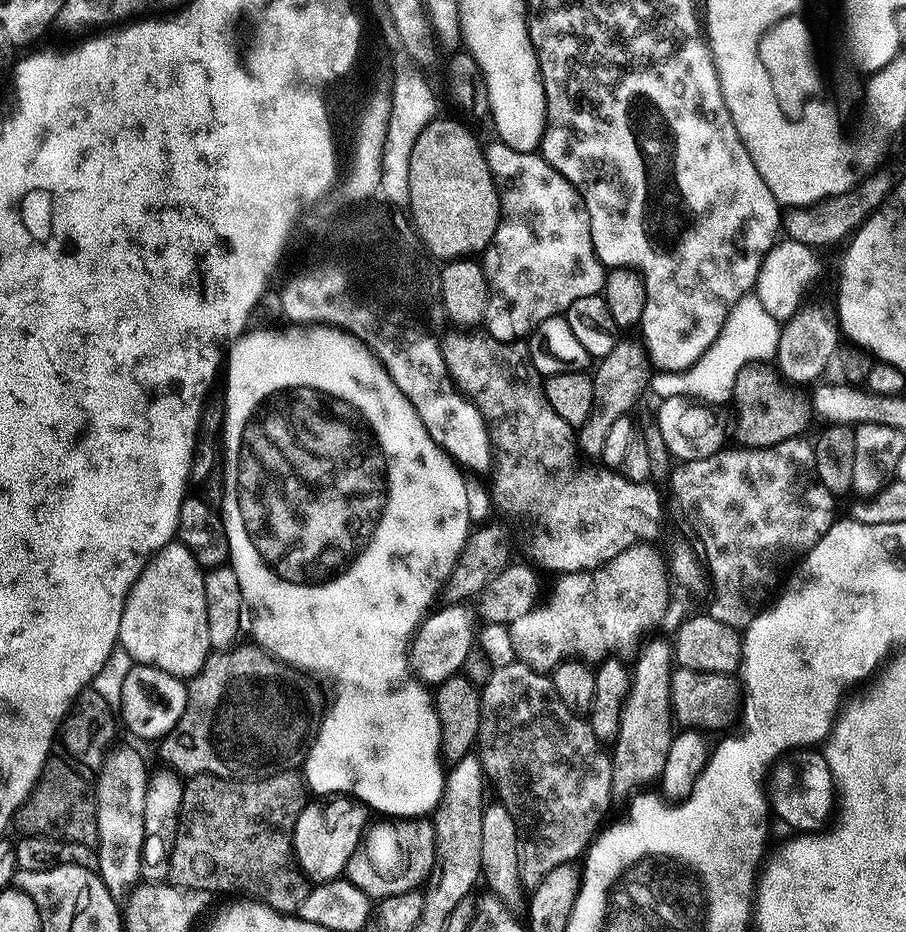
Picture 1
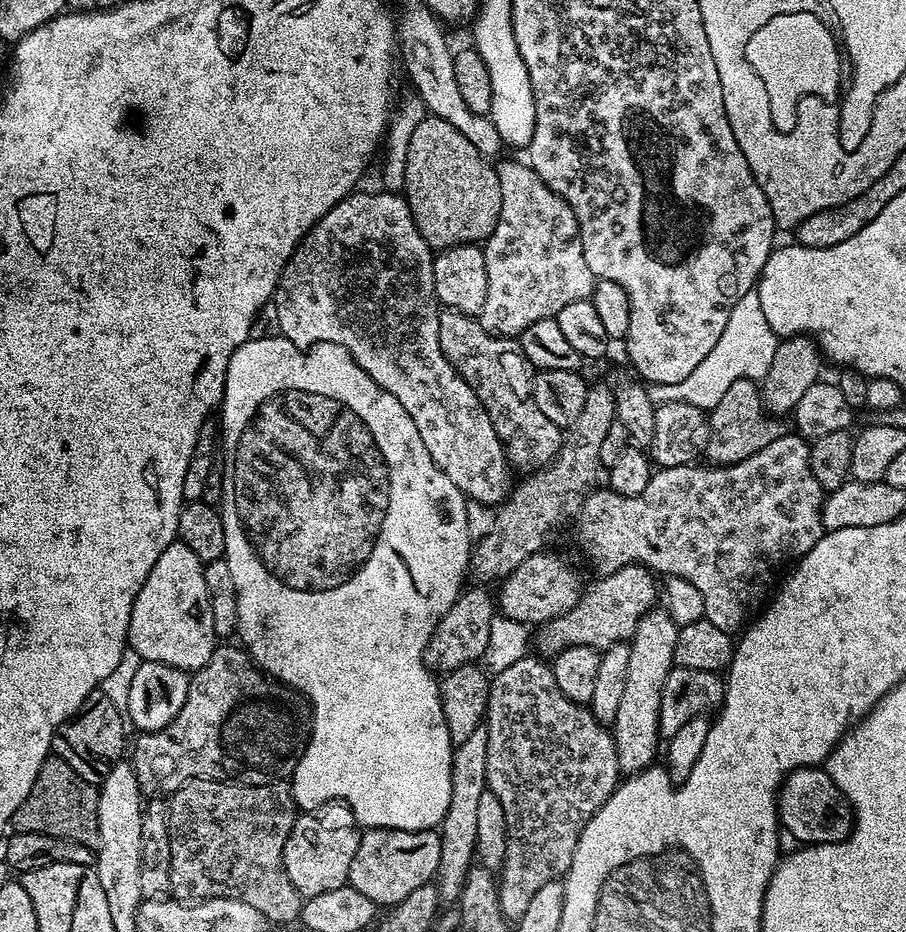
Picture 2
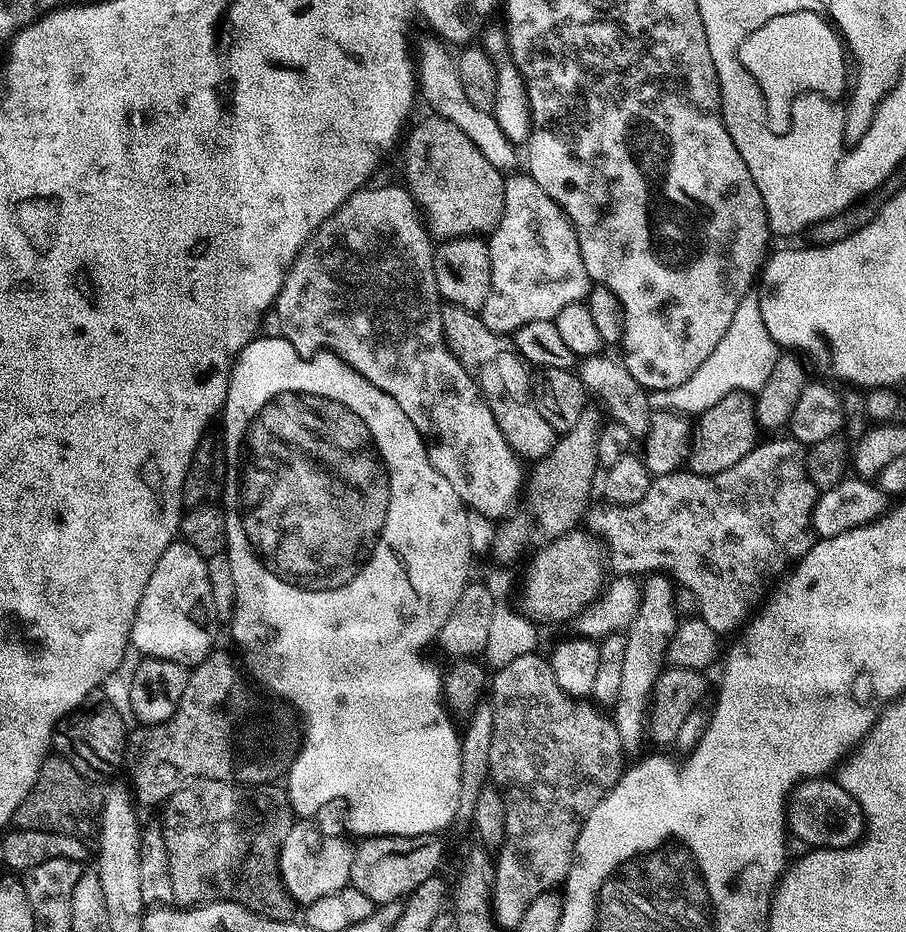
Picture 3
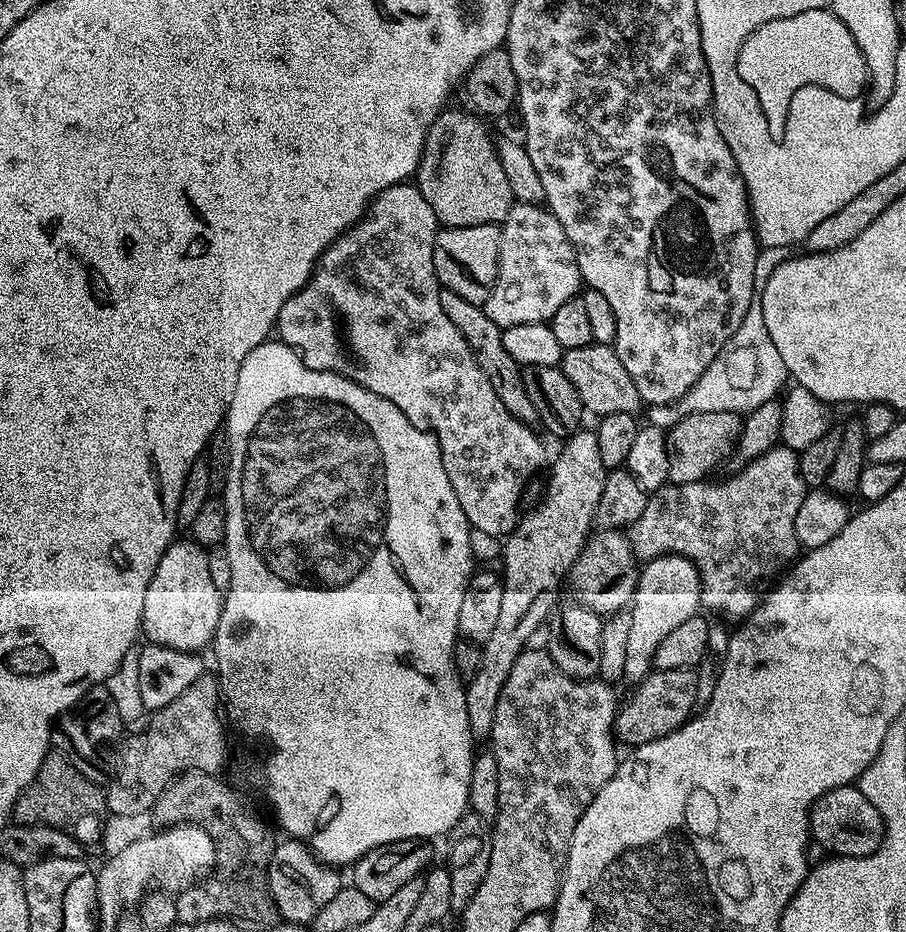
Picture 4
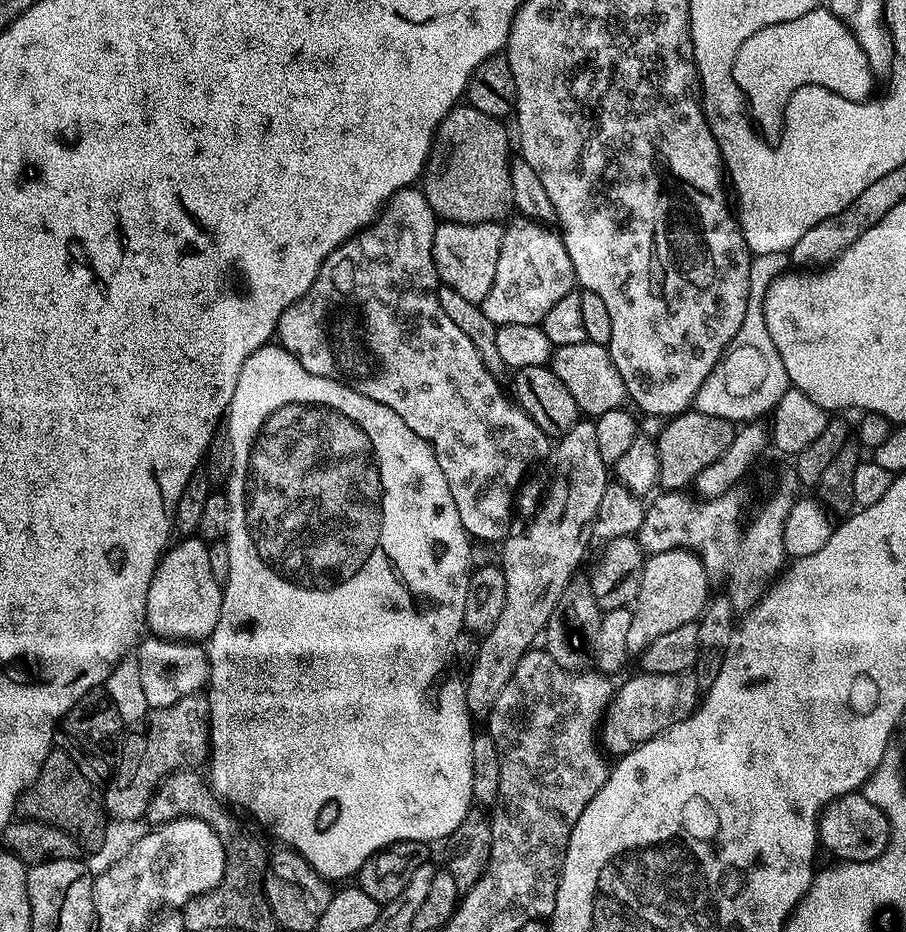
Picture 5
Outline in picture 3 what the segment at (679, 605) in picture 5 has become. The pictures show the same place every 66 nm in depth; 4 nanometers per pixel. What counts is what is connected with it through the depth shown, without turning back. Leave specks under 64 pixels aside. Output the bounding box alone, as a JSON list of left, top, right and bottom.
[614,574,677,746]

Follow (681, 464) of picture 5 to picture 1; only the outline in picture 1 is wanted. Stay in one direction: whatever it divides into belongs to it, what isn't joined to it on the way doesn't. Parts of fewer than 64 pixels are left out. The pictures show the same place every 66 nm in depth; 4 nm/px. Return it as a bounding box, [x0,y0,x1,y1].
[732,362,813,448]

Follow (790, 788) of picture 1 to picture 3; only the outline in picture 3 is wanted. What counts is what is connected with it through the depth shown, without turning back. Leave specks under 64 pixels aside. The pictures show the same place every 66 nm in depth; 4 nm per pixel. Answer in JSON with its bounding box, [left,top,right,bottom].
[788,778,866,848]

